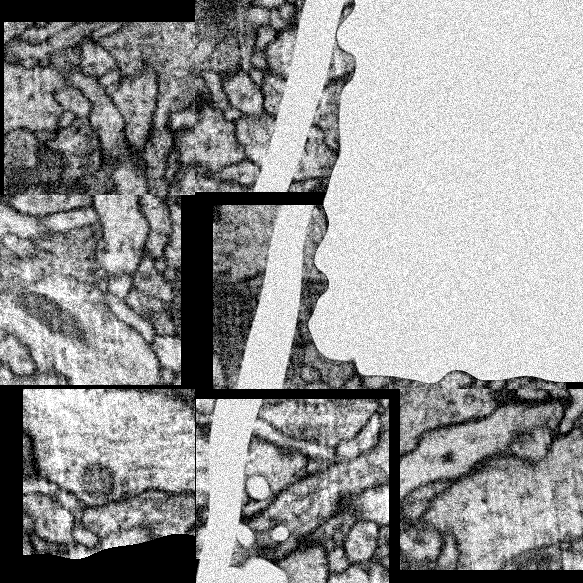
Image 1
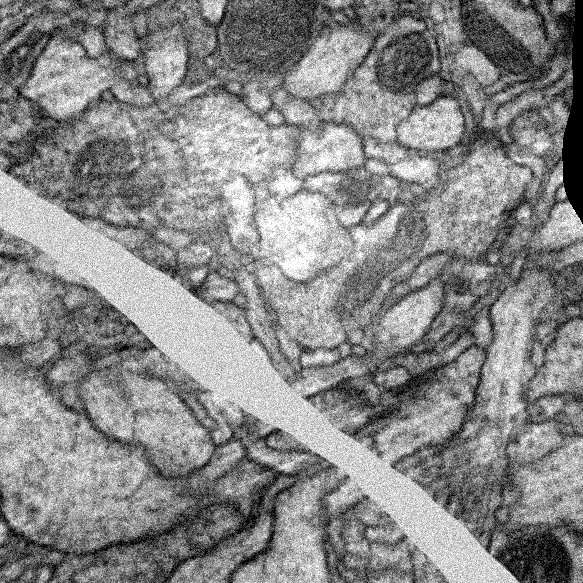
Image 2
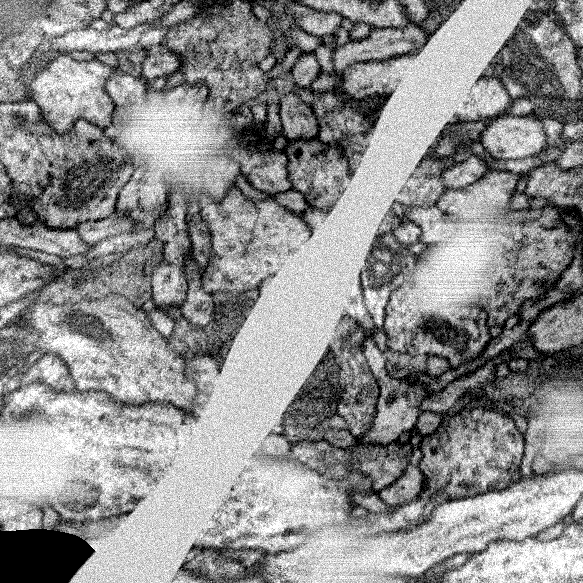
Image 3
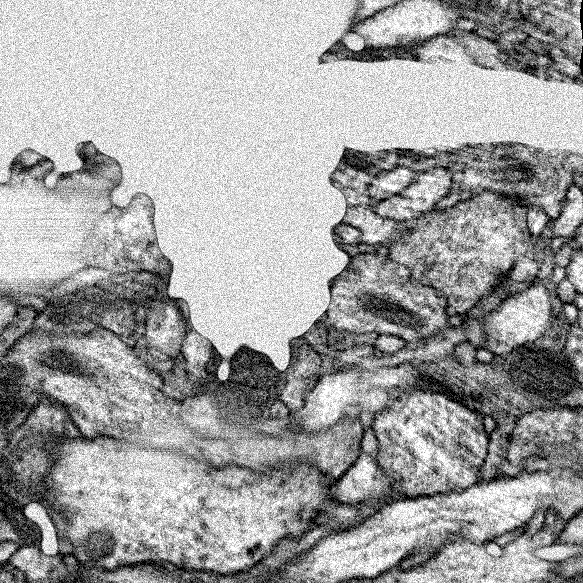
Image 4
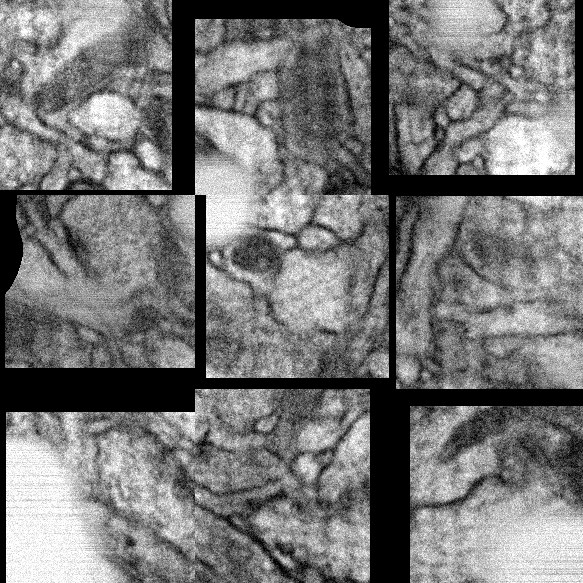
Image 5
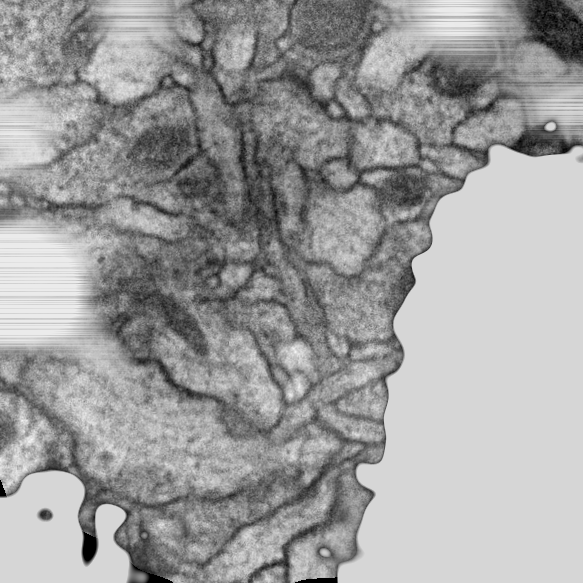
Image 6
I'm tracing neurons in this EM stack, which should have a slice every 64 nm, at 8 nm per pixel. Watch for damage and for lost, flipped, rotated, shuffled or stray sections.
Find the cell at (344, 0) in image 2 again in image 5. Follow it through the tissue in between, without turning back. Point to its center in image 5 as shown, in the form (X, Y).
(265, 87)

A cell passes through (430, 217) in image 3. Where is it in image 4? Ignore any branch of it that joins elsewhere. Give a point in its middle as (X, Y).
(375, 231)

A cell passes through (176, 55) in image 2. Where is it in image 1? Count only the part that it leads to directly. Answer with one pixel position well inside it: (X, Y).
(135, 98)

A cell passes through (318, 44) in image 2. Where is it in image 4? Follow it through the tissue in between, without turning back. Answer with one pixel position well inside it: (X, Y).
(417, 19)

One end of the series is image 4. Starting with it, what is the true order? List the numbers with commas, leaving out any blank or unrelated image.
4, 3, 1, 5, 6, 2

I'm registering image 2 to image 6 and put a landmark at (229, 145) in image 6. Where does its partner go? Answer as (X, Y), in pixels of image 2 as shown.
(170, 157)

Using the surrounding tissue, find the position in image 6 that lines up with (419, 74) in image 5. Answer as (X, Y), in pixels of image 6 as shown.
(235, 2)

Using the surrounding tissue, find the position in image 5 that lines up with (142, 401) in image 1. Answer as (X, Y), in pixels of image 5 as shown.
(429, 512)

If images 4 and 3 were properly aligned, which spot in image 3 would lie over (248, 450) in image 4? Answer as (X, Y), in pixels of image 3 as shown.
(304, 447)

